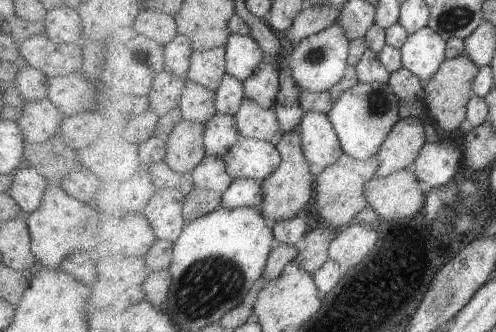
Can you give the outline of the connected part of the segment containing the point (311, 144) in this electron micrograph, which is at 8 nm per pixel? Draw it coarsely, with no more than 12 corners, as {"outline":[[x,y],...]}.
{"outline":[[306,112],[305,156],[326,169],[345,154],[328,114]]}

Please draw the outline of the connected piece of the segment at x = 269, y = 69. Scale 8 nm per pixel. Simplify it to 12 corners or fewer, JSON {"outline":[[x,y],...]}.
{"outline":[[269,60],[244,81],[245,96],[274,108],[280,68]]}

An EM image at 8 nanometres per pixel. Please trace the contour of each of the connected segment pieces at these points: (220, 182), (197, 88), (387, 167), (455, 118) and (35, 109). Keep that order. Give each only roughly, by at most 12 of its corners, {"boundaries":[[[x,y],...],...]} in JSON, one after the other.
{"boundaries":[[[209,156],[191,173],[197,190],[224,193],[235,178]],[[187,81],[181,119],[206,123],[217,116],[216,91]],[[419,118],[400,119],[377,177],[413,167],[427,143]],[[448,58],[422,97],[436,125],[455,132],[468,119],[480,67]],[[43,98],[25,102],[15,124],[25,143],[42,143],[63,116]]]}

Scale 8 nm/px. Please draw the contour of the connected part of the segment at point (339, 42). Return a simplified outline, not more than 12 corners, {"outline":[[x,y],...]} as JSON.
{"outline":[[338,23],[288,58],[302,90],[330,92],[347,74],[352,40]]}

